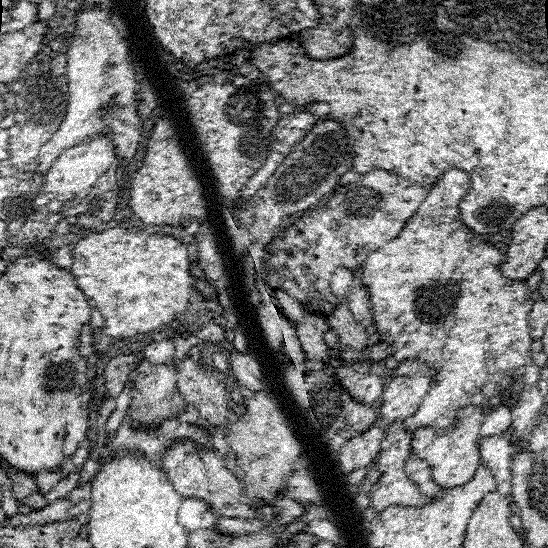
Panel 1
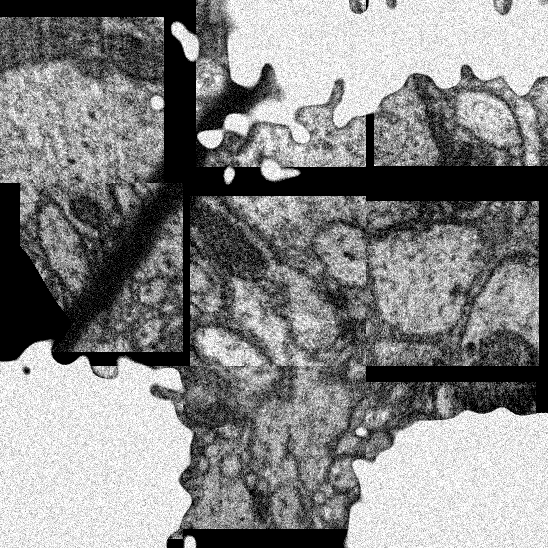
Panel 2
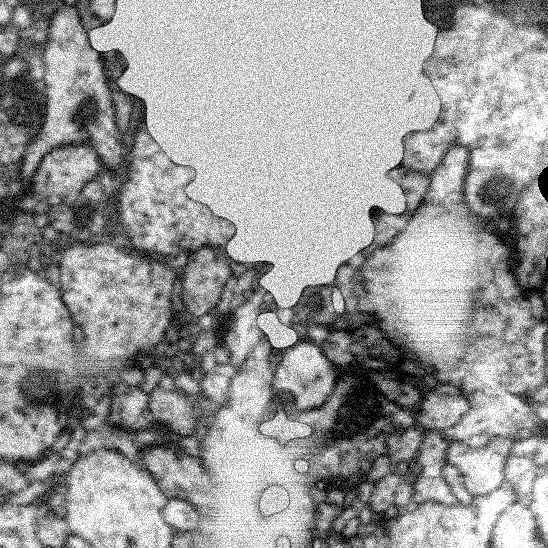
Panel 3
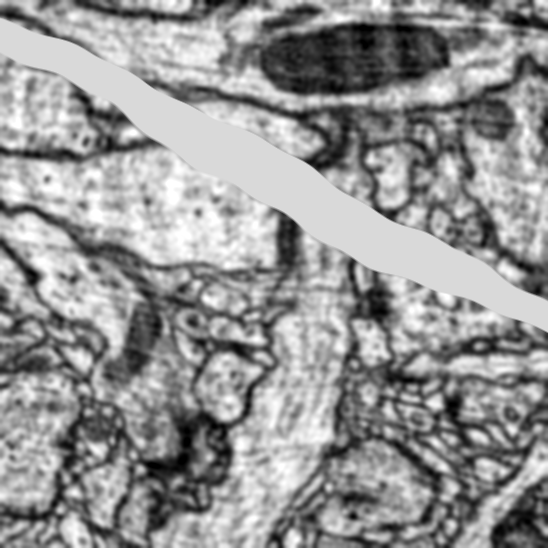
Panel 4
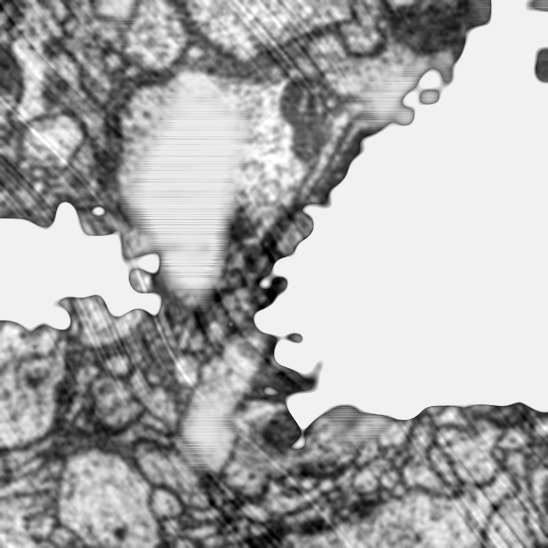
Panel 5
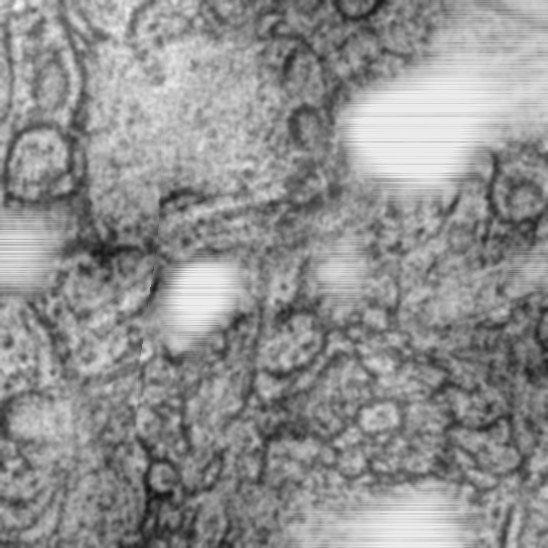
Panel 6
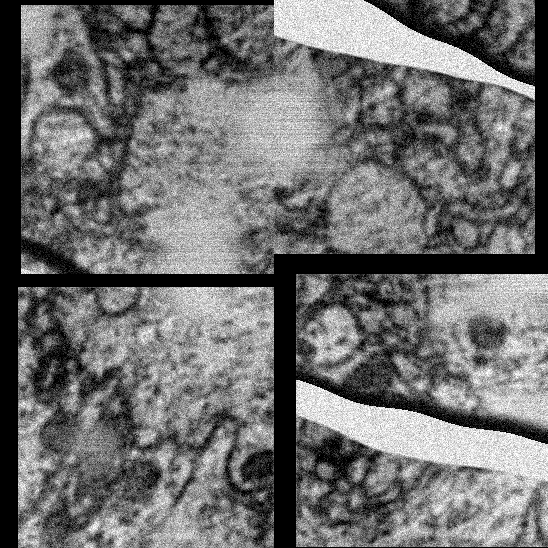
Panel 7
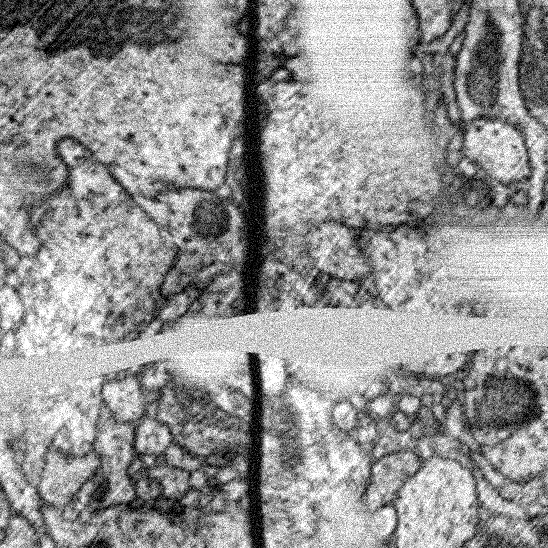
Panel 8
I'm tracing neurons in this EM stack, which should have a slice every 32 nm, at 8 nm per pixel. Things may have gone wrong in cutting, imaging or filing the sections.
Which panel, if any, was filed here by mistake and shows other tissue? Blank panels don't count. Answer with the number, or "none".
4

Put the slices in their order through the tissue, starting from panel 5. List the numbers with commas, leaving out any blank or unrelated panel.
5, 1, 3, 7, 6, 8, 2

